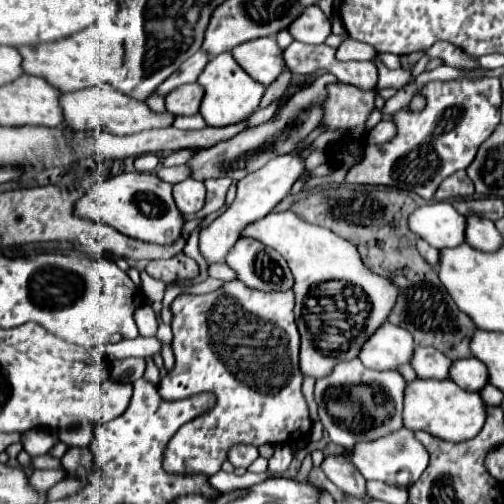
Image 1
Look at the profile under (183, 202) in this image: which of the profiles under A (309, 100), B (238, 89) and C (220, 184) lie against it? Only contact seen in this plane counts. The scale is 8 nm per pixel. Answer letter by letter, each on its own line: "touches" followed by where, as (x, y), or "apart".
A: touches (196, 179)
B: apart
C: touches (204, 201)

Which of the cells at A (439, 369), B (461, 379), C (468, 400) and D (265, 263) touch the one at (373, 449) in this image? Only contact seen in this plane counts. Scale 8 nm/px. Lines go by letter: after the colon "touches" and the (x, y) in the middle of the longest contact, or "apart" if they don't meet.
A: apart
B: apart
C: touches (408, 428)
D: apart

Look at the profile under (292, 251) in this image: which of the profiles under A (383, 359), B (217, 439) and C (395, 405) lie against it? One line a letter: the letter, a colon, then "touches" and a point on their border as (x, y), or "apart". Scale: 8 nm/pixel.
A: touches (370, 337)
B: touches (299, 334)
C: touches (335, 367)

